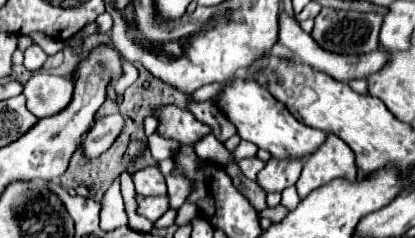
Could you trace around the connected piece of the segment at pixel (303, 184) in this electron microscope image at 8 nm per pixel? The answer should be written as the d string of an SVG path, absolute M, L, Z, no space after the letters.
M329 133L323 145L305 159L301 177L297 181L299 197L305 199L311 191L319 189L321 185L327 185L337 177L345 177L345 179L357 177L355 155L345 141Z

